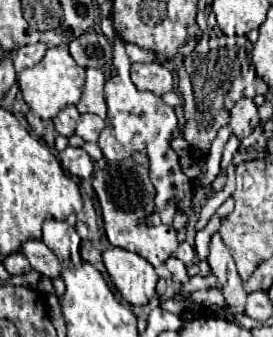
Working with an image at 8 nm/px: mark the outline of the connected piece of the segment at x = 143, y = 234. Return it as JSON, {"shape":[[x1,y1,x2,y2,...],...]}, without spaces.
{"shape":[[128,158,118,166,110,166,110,168,104,166,102,170,98,170,94,174,92,186,94,186,100,206,102,206,104,228,106,228,106,236,108,236,110,244,140,254,154,268,164,264,170,258,170,254,178,248,176,230,172,226,140,226,138,224,138,218,142,214,154,210,156,190,148,178,148,166,136,164,134,158]]}

